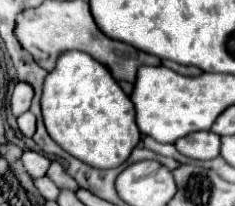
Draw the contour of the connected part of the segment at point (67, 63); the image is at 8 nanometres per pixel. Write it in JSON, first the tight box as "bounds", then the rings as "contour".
{"bounds":[42,52,140,168],"contour":[[[84,52],[62,54],[60,62],[56,62],[56,68],[48,74],[42,92],[42,116],[50,138],[68,154],[94,168],[124,164],[132,154],[132,150],[136,148],[136,144],[140,142],[140,130],[136,126],[136,110],[130,96],[124,94],[124,90],[112,78],[106,66],[102,66]]]}

